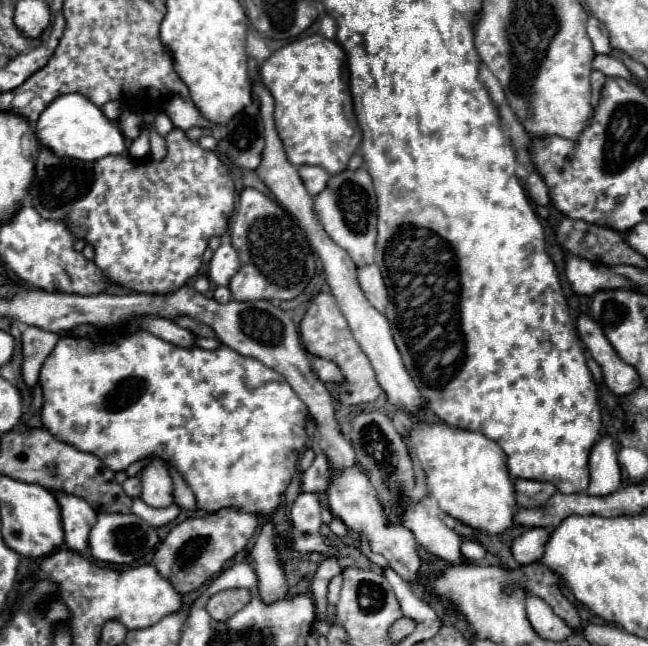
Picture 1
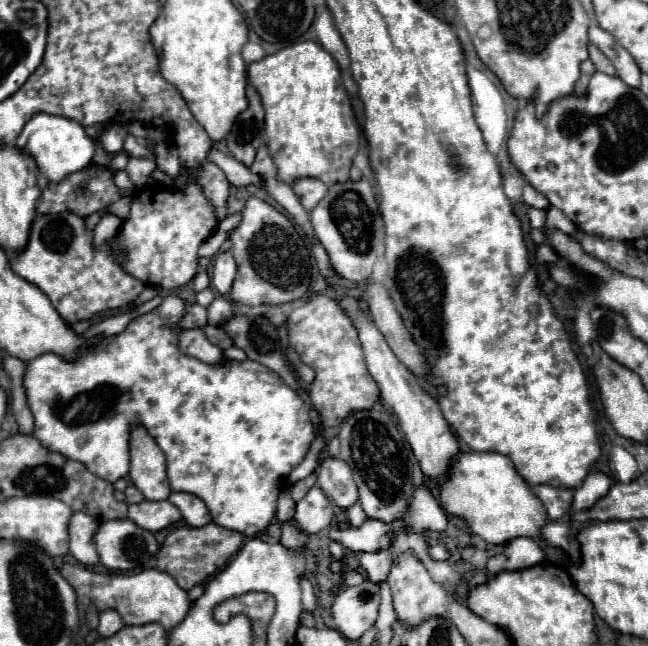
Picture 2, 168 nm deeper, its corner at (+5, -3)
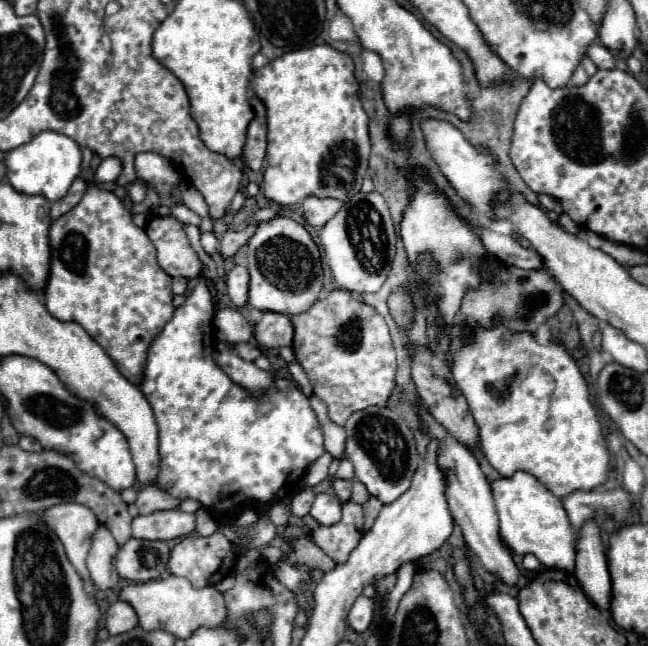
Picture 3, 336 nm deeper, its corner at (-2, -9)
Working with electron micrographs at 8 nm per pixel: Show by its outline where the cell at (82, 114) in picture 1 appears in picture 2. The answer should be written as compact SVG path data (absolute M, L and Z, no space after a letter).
M38 113L22 129L22 133L16 141L16 147L20 151L32 155L34 161L38 163L38 167L48 177L48 181L56 183L56 181L62 181L68 173L74 173L74 171L88 167L88 163L94 157L96 143L94 143L94 139L84 135L84 127L80 123L66 119L66 117L54 117L54 115Z

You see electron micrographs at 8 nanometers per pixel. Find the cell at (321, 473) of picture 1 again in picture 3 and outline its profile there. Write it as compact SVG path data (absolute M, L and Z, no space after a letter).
M307 487L307 489L299 491L299 493L293 497L293 503L291 503L291 511L293 511L293 515L297 515L297 517L307 515L307 513L309 513L309 509L311 509L313 499L315 499L313 489L309 489L309 487Z

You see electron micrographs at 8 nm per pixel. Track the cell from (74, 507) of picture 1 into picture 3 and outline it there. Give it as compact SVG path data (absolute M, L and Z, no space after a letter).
M99 525L97 531L93 533L93 543L87 555L87 569L91 573L93 583L97 589L109 589L115 587L117 579L111 579L113 575L113 559L117 555L117 543L107 531L107 527Z

